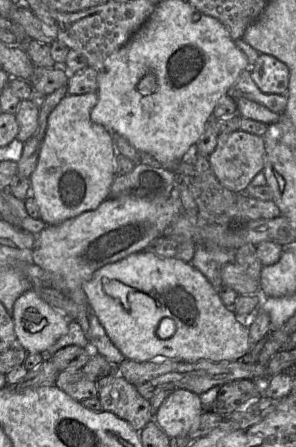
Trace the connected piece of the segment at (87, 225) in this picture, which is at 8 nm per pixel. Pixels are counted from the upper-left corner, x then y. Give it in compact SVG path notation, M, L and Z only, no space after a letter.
M175 186L169 199L129 196L108 198L95 210L56 225L46 225L36 236L32 251L33 262L43 270L64 279L66 295L79 305L76 322L86 337L89 330L89 302L83 284L104 265L145 250L153 240L165 235L171 222L181 213L182 204Z

